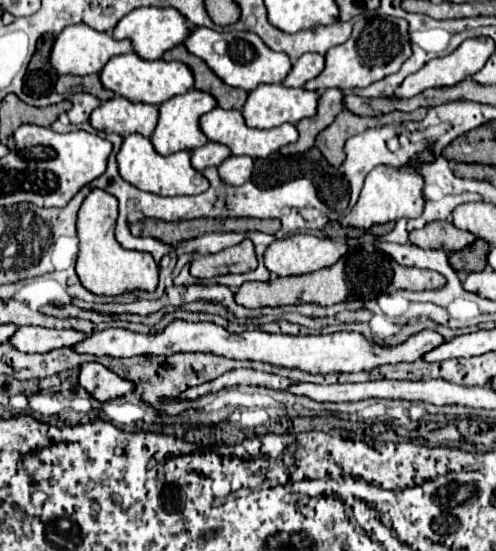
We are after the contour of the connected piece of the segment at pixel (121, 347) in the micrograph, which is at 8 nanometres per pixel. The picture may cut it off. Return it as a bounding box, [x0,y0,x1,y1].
[73,320,443,374]

